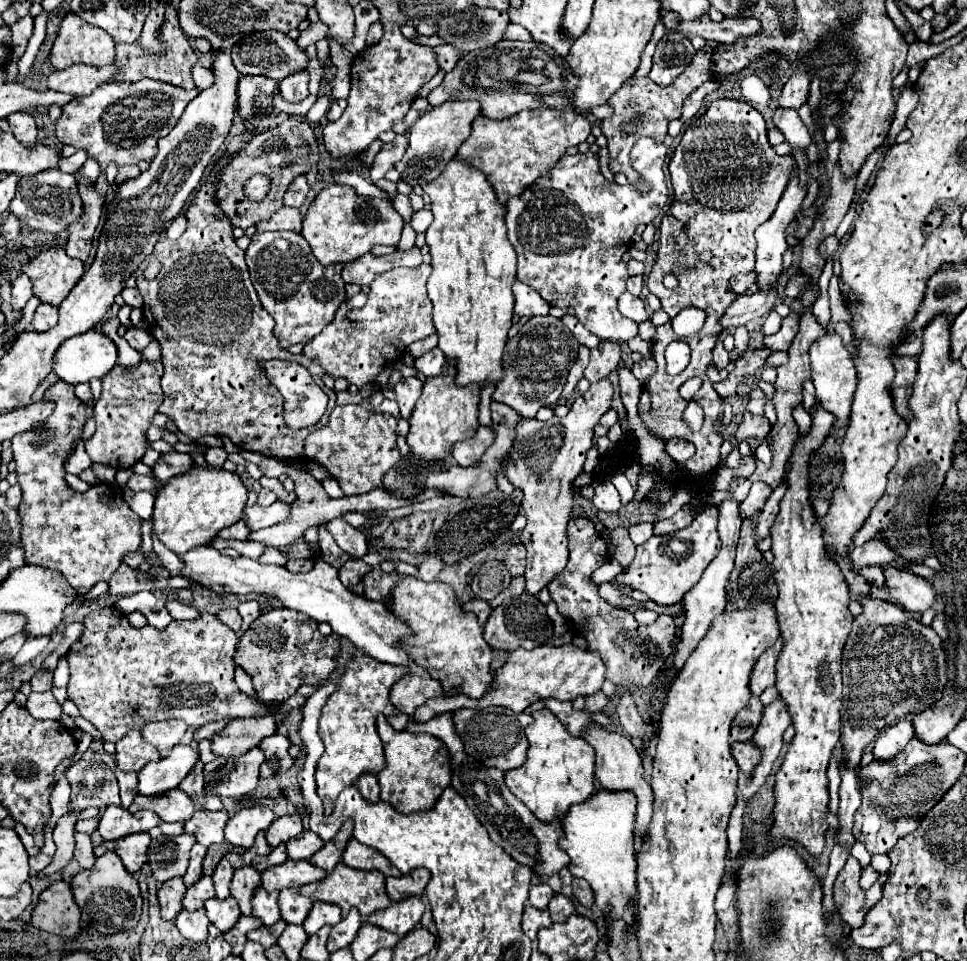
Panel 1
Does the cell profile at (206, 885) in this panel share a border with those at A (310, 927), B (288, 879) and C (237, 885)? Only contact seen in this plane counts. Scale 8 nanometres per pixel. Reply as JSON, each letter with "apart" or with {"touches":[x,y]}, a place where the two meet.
{"A":"apart","B":"apart","C":"apart"}

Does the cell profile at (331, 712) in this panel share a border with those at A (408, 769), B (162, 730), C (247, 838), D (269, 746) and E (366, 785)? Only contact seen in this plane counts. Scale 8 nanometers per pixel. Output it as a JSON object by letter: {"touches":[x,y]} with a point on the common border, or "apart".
{"A":{"touches":[380,737]},"B":"apart","C":"apart","D":"apart","E":{"touches":[363,774]}}

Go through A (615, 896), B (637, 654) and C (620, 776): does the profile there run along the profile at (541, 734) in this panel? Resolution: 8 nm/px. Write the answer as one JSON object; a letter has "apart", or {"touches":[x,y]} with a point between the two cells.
{"A":{"touches":[578,803]},"B":"apart","C":{"touches":[594,758]}}

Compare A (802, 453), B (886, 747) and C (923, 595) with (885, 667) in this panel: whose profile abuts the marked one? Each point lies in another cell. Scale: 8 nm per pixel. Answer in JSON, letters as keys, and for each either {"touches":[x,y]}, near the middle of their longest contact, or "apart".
{"A":{"touches":[841,683]},"B":{"touches":[885,727]},"C":{"touches":[881,599]}}

